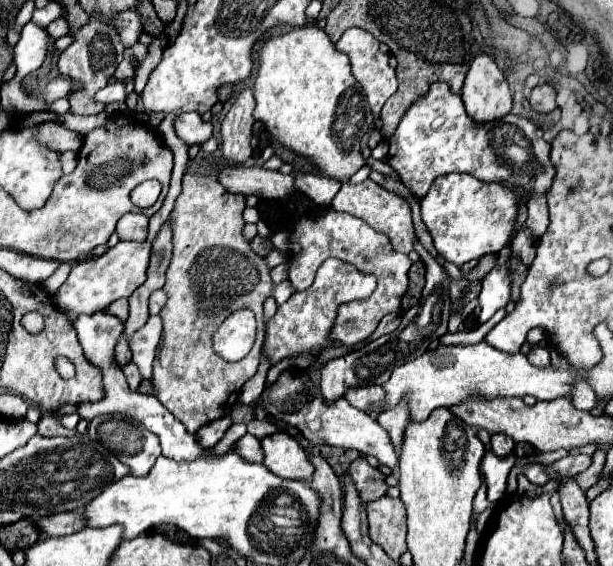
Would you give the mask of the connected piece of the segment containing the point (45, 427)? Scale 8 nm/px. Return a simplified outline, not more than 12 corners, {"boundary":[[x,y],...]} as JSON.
{"boundary":[[42,415],[38,435],[56,437],[66,429],[52,417]]}

